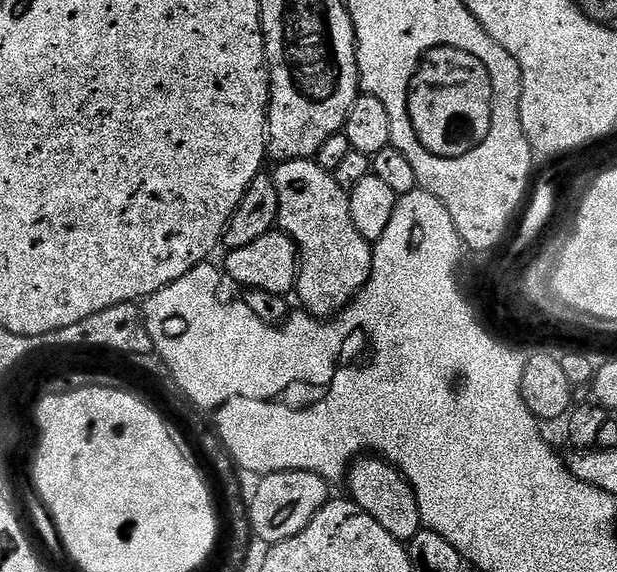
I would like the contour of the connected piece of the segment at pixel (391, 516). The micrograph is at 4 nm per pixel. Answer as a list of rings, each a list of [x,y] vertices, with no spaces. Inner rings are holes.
[[[363,455],[350,466],[346,481],[351,488],[350,500],[357,502],[369,515],[373,515],[373,519],[377,519],[377,523],[381,523],[381,527],[385,527],[389,535],[404,543],[409,543],[418,535],[423,520],[419,514],[415,492],[394,465],[388,465],[386,460],[375,455]]]

